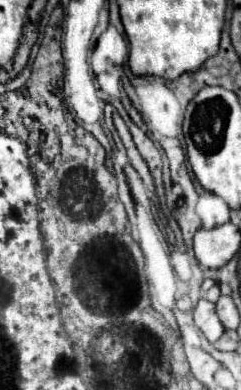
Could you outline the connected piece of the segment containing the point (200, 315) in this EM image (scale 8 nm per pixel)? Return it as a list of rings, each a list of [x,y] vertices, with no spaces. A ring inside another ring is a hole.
[[[201,298],[201,300],[197,302],[193,314],[195,314],[195,326],[205,334],[205,338],[207,338],[211,344],[225,332],[225,328],[223,328],[221,322],[219,322],[219,316],[217,316],[217,312],[215,312],[215,304],[211,304],[209,300]]]

